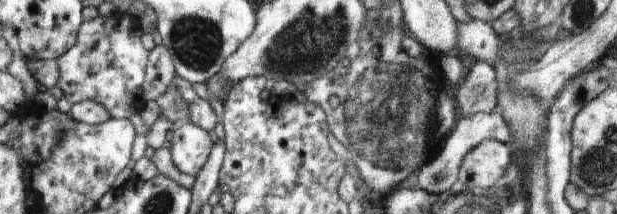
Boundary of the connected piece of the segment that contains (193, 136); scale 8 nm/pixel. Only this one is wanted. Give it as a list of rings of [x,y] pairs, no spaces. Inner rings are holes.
[[[190,122],[175,125],[167,143],[174,166],[192,176],[196,176],[208,160],[212,145],[210,134]]]

